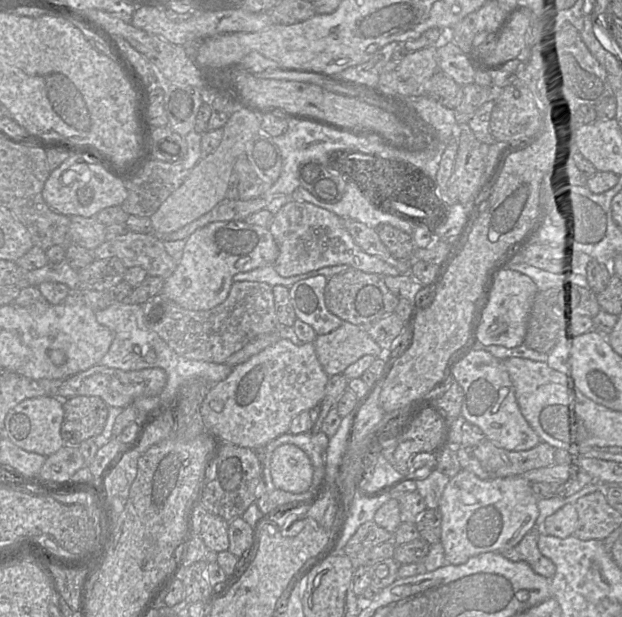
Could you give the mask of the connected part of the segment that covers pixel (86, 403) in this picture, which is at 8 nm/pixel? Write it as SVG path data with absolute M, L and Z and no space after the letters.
M75 396L63 401L64 418L60 434L65 445L79 446L102 431L108 405L97 396Z

